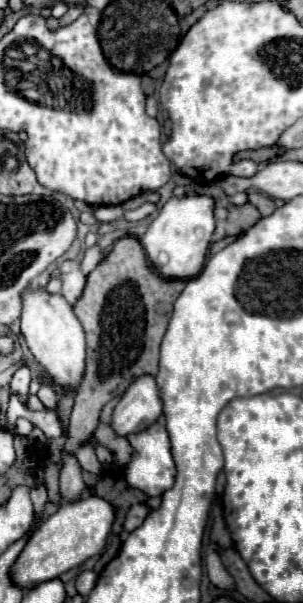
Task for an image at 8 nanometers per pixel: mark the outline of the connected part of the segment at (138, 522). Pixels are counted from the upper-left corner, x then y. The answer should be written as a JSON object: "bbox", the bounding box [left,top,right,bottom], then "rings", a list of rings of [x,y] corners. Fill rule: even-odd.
{"bbox":[125,503,151,531],"rings":[[[137,503],[137,505],[131,505],[129,511],[127,511],[127,517],[125,517],[125,529],[127,531],[133,531],[137,527],[143,525],[145,517],[151,513],[151,509],[145,505],[145,503]]]}

